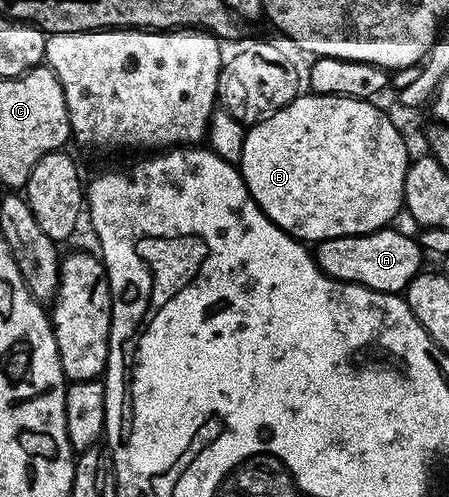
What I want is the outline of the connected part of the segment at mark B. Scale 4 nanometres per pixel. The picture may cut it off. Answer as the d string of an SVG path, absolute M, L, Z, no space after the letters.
M300 94L293 102L289 102L277 114L265 118L261 122L250 125L247 128L245 146L241 150L241 158L238 169L243 174L243 181L249 190L249 194L257 202L257 206L265 215L275 223L278 228L285 230L290 236L294 236L300 242L318 242L329 238L341 238L342 236L360 236L375 232L378 228L386 228L391 220L404 207L403 187L405 186L405 174L409 163L407 148L403 145L403 136L399 128L378 108L378 103L369 100L358 100L348 96L317 96L314 94Z

